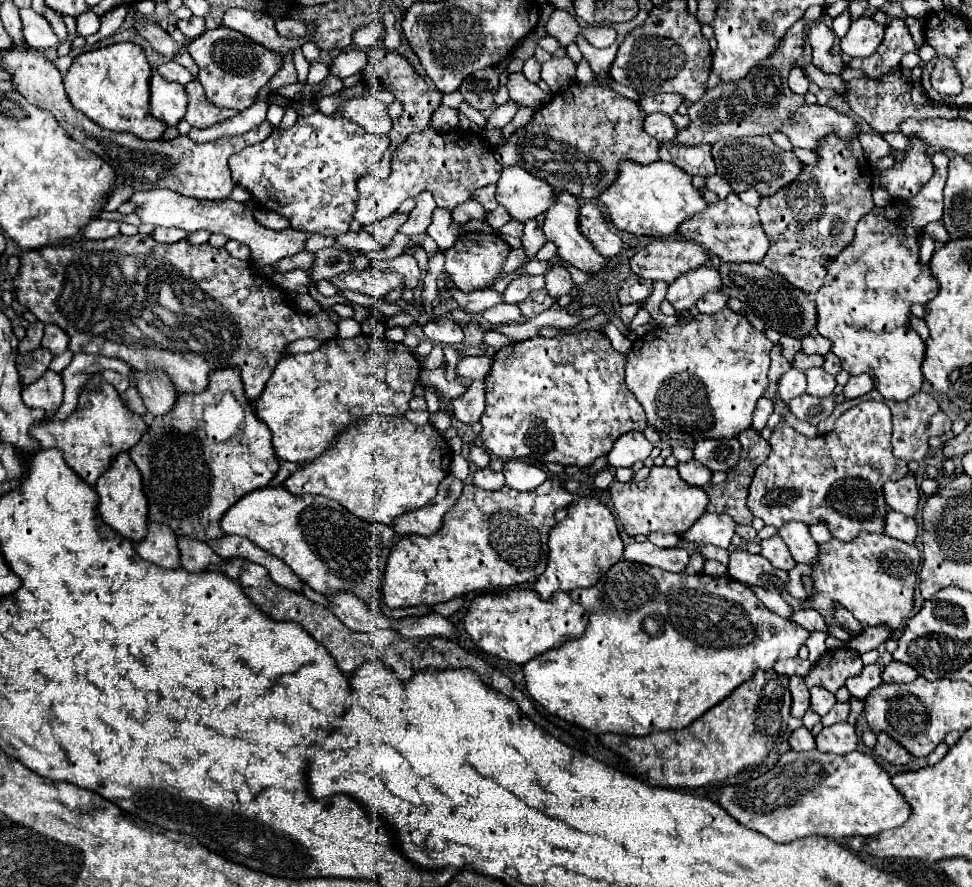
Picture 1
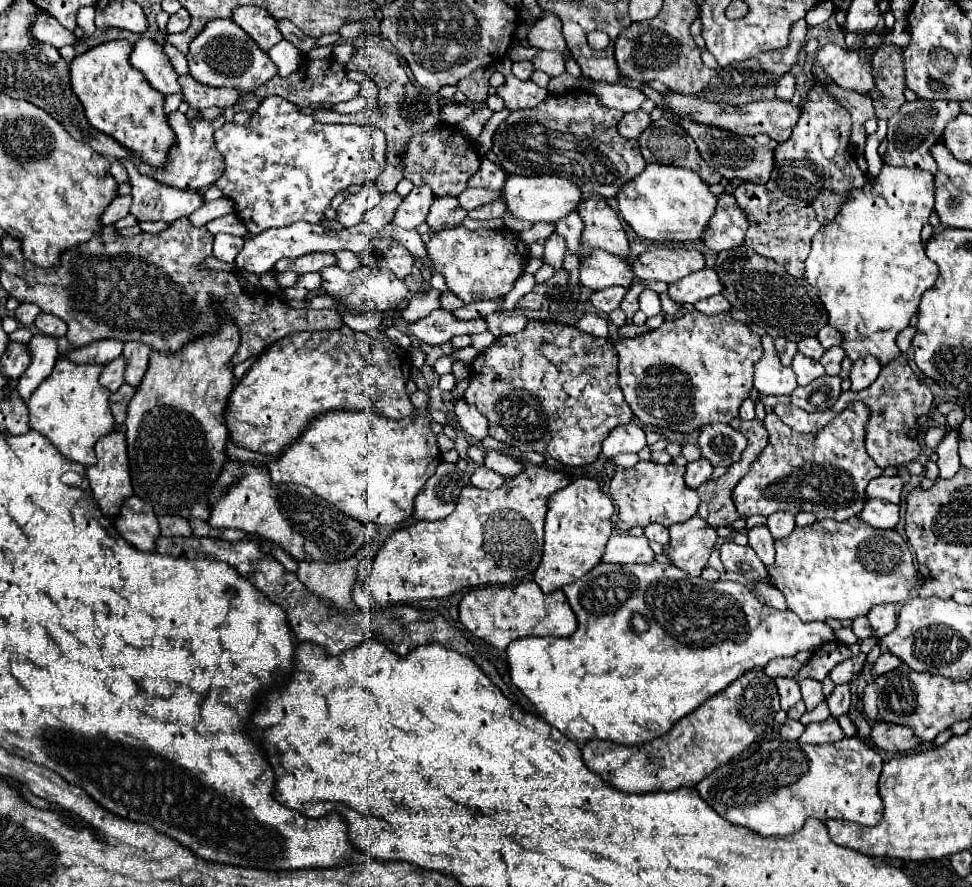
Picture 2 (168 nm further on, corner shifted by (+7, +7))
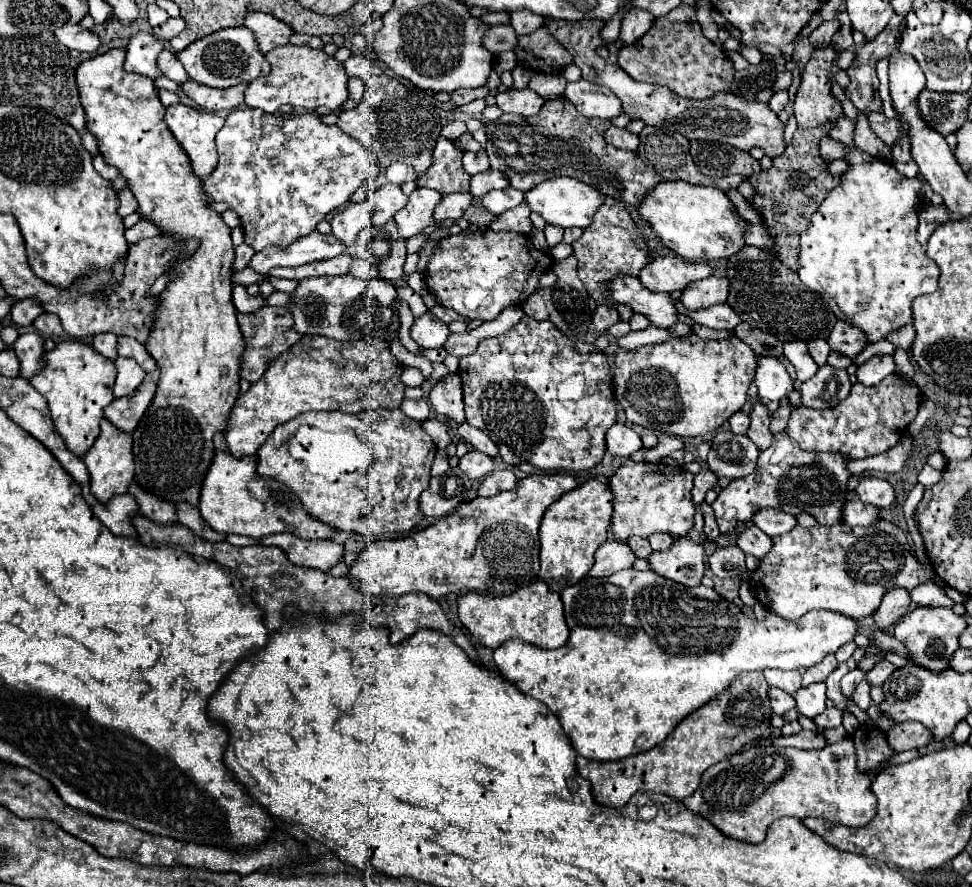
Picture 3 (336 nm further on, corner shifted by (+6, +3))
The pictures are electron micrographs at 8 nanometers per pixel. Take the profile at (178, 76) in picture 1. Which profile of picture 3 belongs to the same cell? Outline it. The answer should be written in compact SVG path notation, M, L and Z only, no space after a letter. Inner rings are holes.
M162 51L160 57L158 57L158 65L160 65L160 71L162 71L168 79L176 81L178 85L182 85L182 83L188 79L188 73L184 71L184 65L180 63L178 55L172 53L172 51Z

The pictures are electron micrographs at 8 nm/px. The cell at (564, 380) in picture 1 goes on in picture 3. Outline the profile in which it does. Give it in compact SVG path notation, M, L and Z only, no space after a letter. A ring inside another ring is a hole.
M522 317L510 331L480 341L476 353L462 357L458 375L464 385L466 421L496 441L500 457L508 465L528 461L546 471L586 471L602 461L604 437L608 427L616 423L618 409L608 355L594 345L568 339L550 321Z

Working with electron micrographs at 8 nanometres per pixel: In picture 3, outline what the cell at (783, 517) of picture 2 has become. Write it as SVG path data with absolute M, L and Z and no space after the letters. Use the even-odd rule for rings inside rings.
M762 509L756 513L756 517L752 521L758 529L762 529L770 537L784 535L796 525L794 515L788 515L788 513L778 511L778 509Z

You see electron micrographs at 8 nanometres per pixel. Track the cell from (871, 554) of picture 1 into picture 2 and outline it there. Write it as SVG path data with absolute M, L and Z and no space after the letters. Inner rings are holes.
M851 517L843 523L835 523L831 519L815 521L807 527L795 527L793 533L785 539L775 541L775 565L767 567L769 581L777 587L785 601L787 609L797 613L803 621L817 621L817 619L855 619L867 615L873 605L881 603L905 603L909 593L919 585L923 579L913 563L913 553L909 543L893 529L875 529L863 523L859 517Z

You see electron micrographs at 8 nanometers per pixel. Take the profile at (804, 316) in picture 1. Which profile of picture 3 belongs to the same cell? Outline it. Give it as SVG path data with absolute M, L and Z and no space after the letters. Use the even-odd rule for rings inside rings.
M748 245L732 255L728 259L726 277L730 281L727 304L742 321L766 333L772 333L782 343L828 339L828 333L838 321L818 293L810 291L794 271L758 247Z

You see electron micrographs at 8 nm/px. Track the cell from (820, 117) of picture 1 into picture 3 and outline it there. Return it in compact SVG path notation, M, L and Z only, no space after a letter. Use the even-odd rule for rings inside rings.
M546 19L544 25L560 45L568 49L568 53L574 57L574 63L582 69L582 77L612 89L616 97L620 97L624 113L632 115L632 119L642 119L646 125L664 125L666 129L676 129L676 133L684 133L688 139L698 139L698 141L718 141L718 143L728 143L738 149L752 149L752 147L762 147L766 155L778 157L786 149L784 141L784 123L778 119L774 111L766 103L758 101L744 101L738 99L732 93L716 93L714 97L708 99L684 99L670 89L664 89L660 85L650 85L650 83L638 83L632 77L628 77L620 65L616 63L618 49L622 47L622 41L616 39L610 43L610 57L602 59L596 57L596 47L604 43L600 31L604 29L602 19L590 19L590 21L560 21L560 19Z

